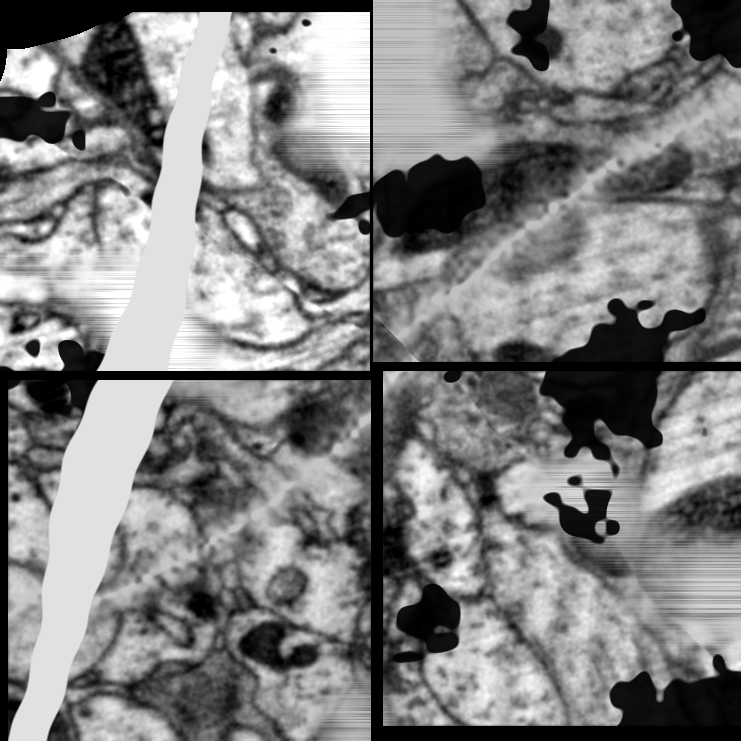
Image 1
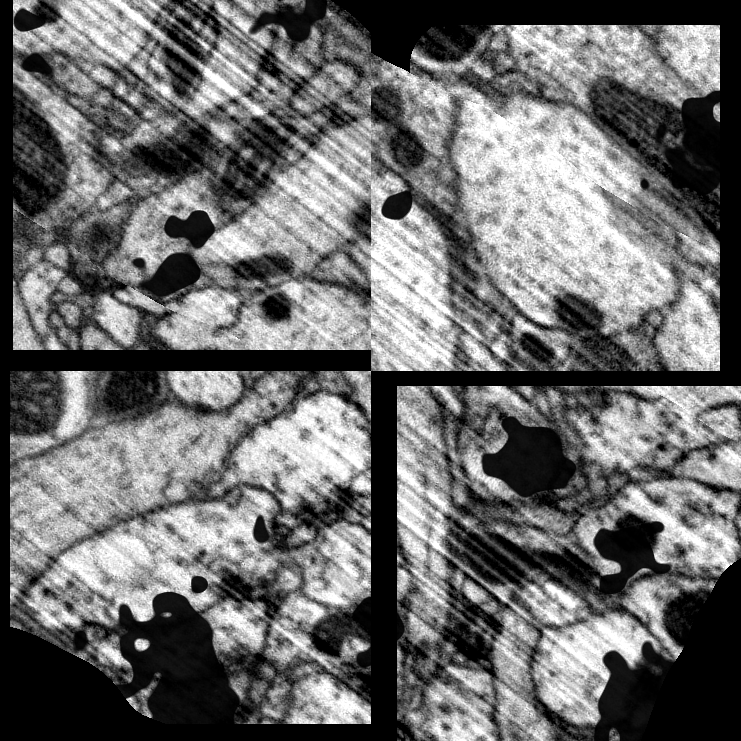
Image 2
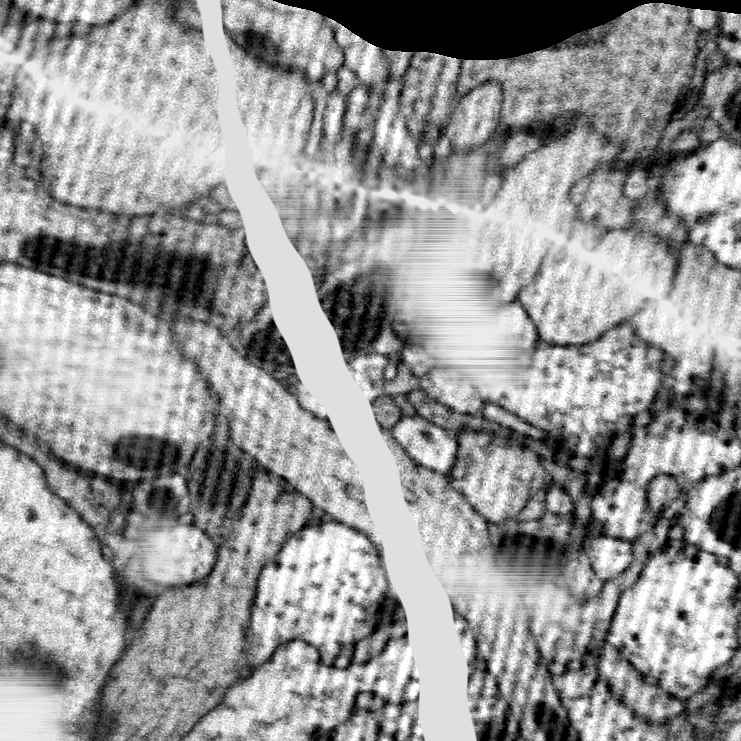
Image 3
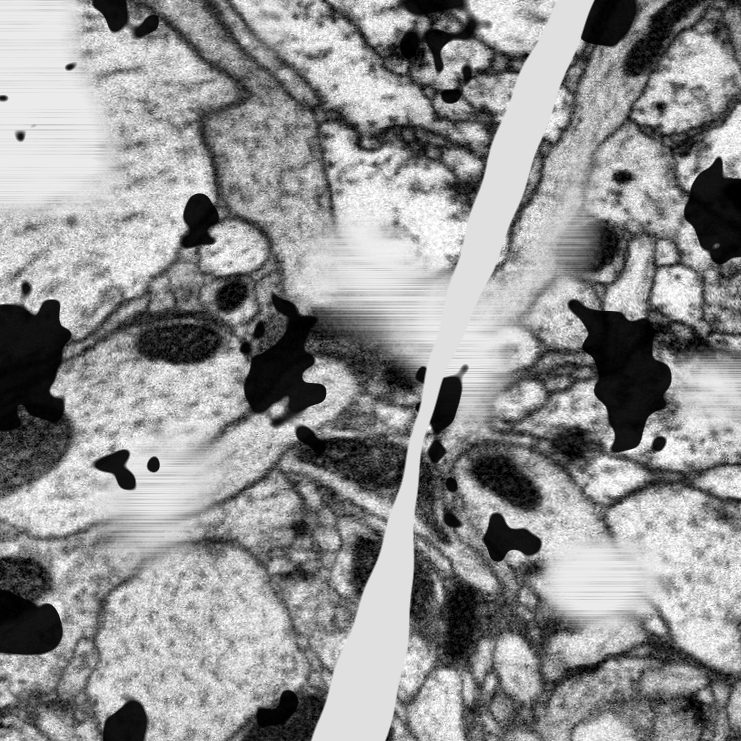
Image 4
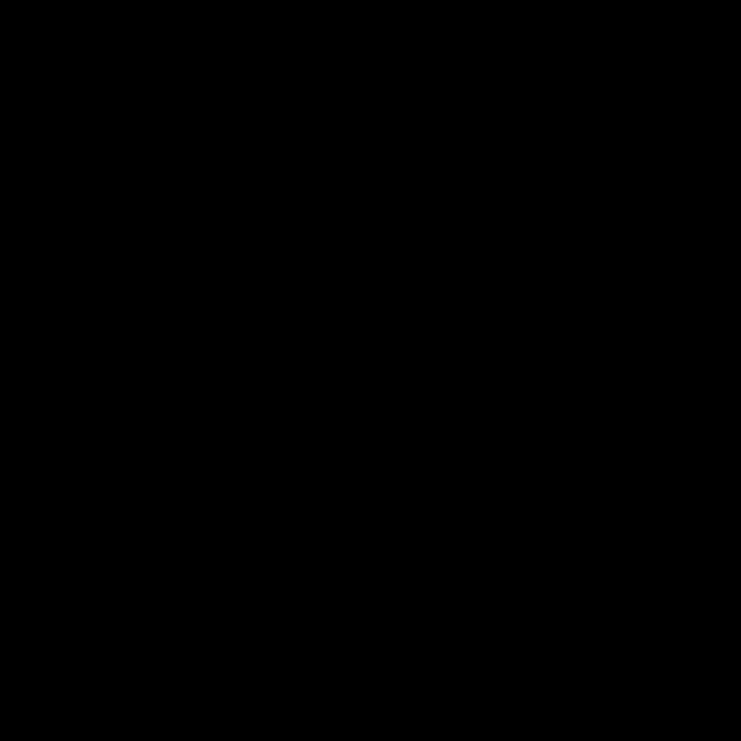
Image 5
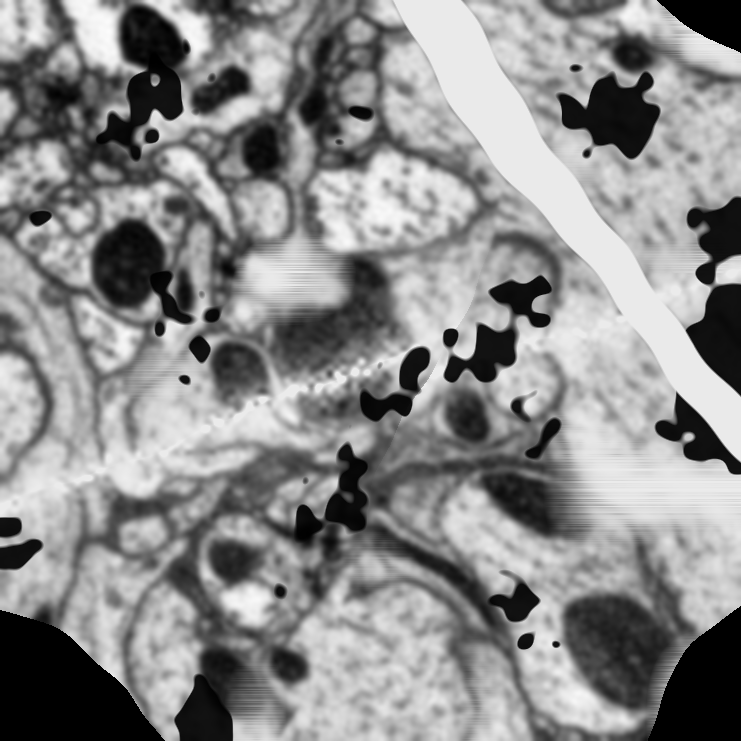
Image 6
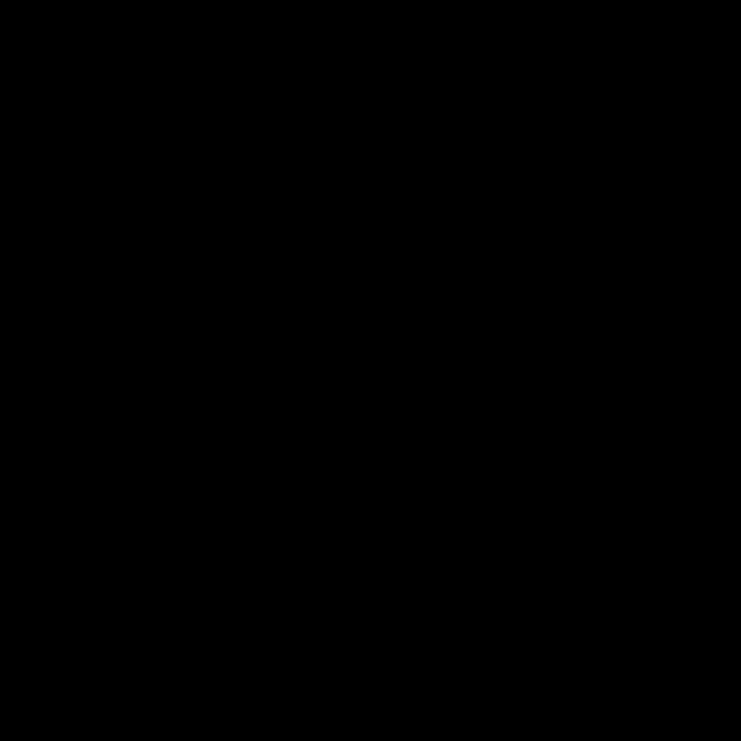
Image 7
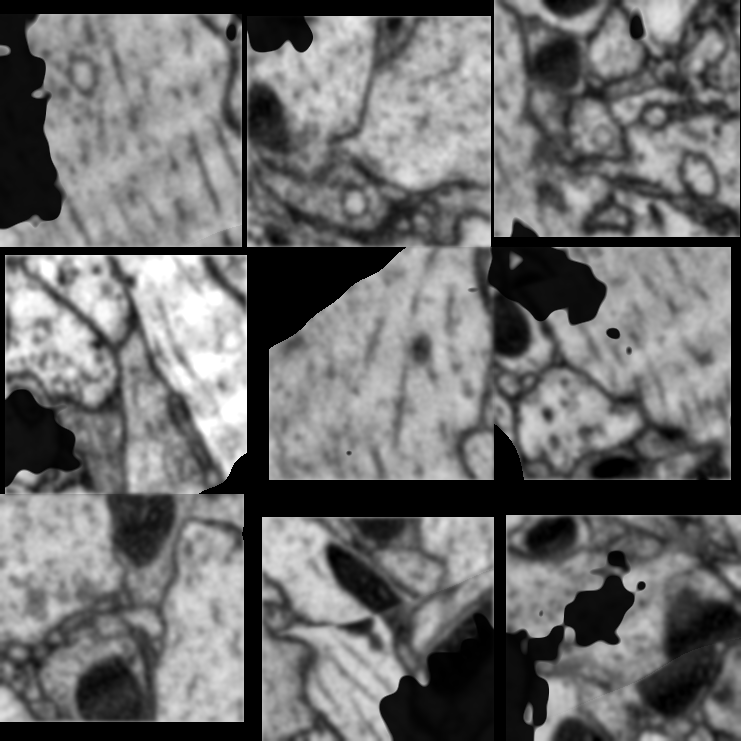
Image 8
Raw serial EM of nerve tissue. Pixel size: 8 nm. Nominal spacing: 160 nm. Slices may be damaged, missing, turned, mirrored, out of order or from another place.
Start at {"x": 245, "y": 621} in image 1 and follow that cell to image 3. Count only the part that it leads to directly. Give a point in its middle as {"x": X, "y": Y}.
{"x": 476, "y": 708}

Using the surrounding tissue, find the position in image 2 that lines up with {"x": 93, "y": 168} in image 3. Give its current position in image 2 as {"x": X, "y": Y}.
{"x": 686, "y": 44}

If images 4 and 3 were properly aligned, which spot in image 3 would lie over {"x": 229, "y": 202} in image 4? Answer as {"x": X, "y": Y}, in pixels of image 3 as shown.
{"x": 158, "y": 594}

